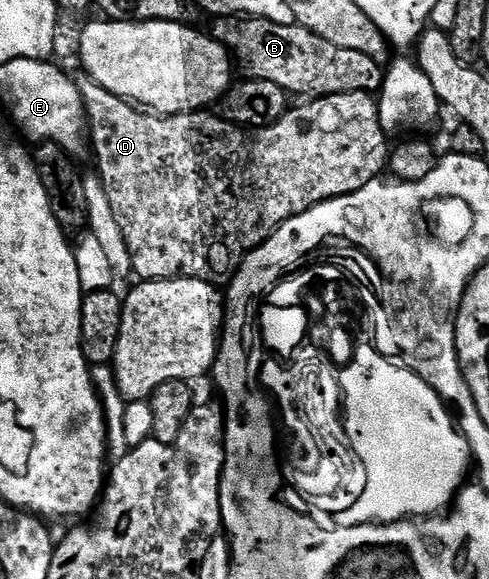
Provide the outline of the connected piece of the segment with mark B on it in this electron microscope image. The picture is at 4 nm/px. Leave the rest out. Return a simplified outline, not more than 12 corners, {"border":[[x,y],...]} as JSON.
{"border":[[217,17],[246,76],[290,96],[377,93],[378,60],[297,23]]}

